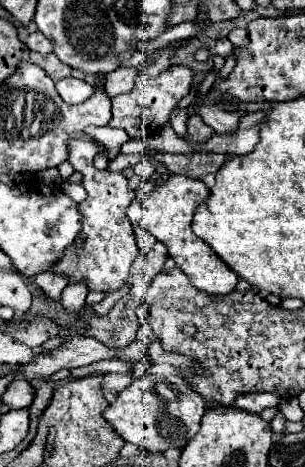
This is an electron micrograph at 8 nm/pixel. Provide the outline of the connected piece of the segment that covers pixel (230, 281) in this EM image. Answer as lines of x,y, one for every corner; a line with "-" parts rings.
169,175
167,181
157,185
141,200
142,215
139,225
147,229
157,241
165,243
169,257
189,277
193,287
211,295
223,295
235,289
239,277
215,255
215,251
207,243
203,243
191,231
193,213
199,207
199,203
203,203
207,197
209,197
209,189
205,187
203,181
183,175

